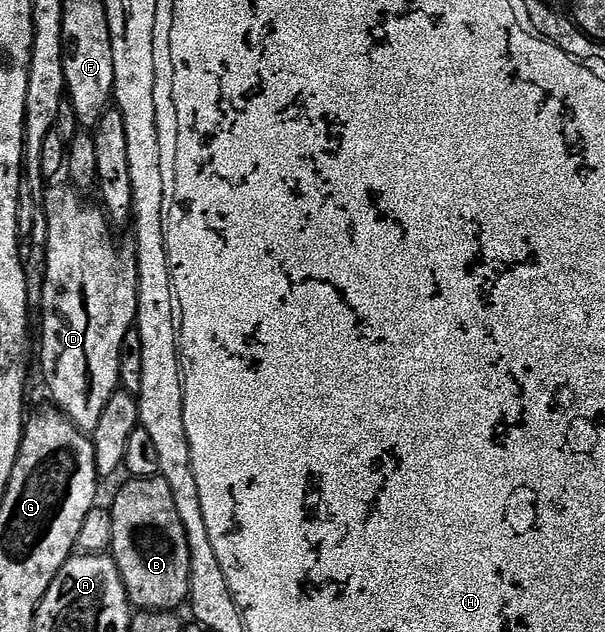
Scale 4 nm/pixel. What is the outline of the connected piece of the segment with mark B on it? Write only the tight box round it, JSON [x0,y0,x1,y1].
[110,474,190,611]

